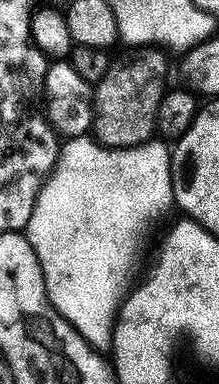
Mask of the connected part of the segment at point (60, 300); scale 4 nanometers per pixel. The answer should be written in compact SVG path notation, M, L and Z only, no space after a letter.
M84 135L66 139L60 145L57 166L38 196L27 237L41 263L45 290L54 310L90 347L98 350L110 347L115 311L123 296L121 287L129 272L129 239L137 224L159 215L172 204L173 157L164 139L154 138L130 148L107 148Z

